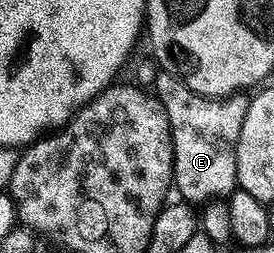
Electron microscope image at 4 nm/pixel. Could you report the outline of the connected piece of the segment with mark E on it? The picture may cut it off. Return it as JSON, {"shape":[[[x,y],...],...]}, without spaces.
{"shape":[[[158,73],[155,78],[155,96],[167,112],[167,120],[173,137],[173,186],[182,199],[190,204],[204,204],[212,200],[221,200],[238,189],[237,184],[237,145],[239,131],[243,129],[243,116],[247,116],[250,95],[238,92],[228,98],[205,98],[191,92],[172,74]]]}

